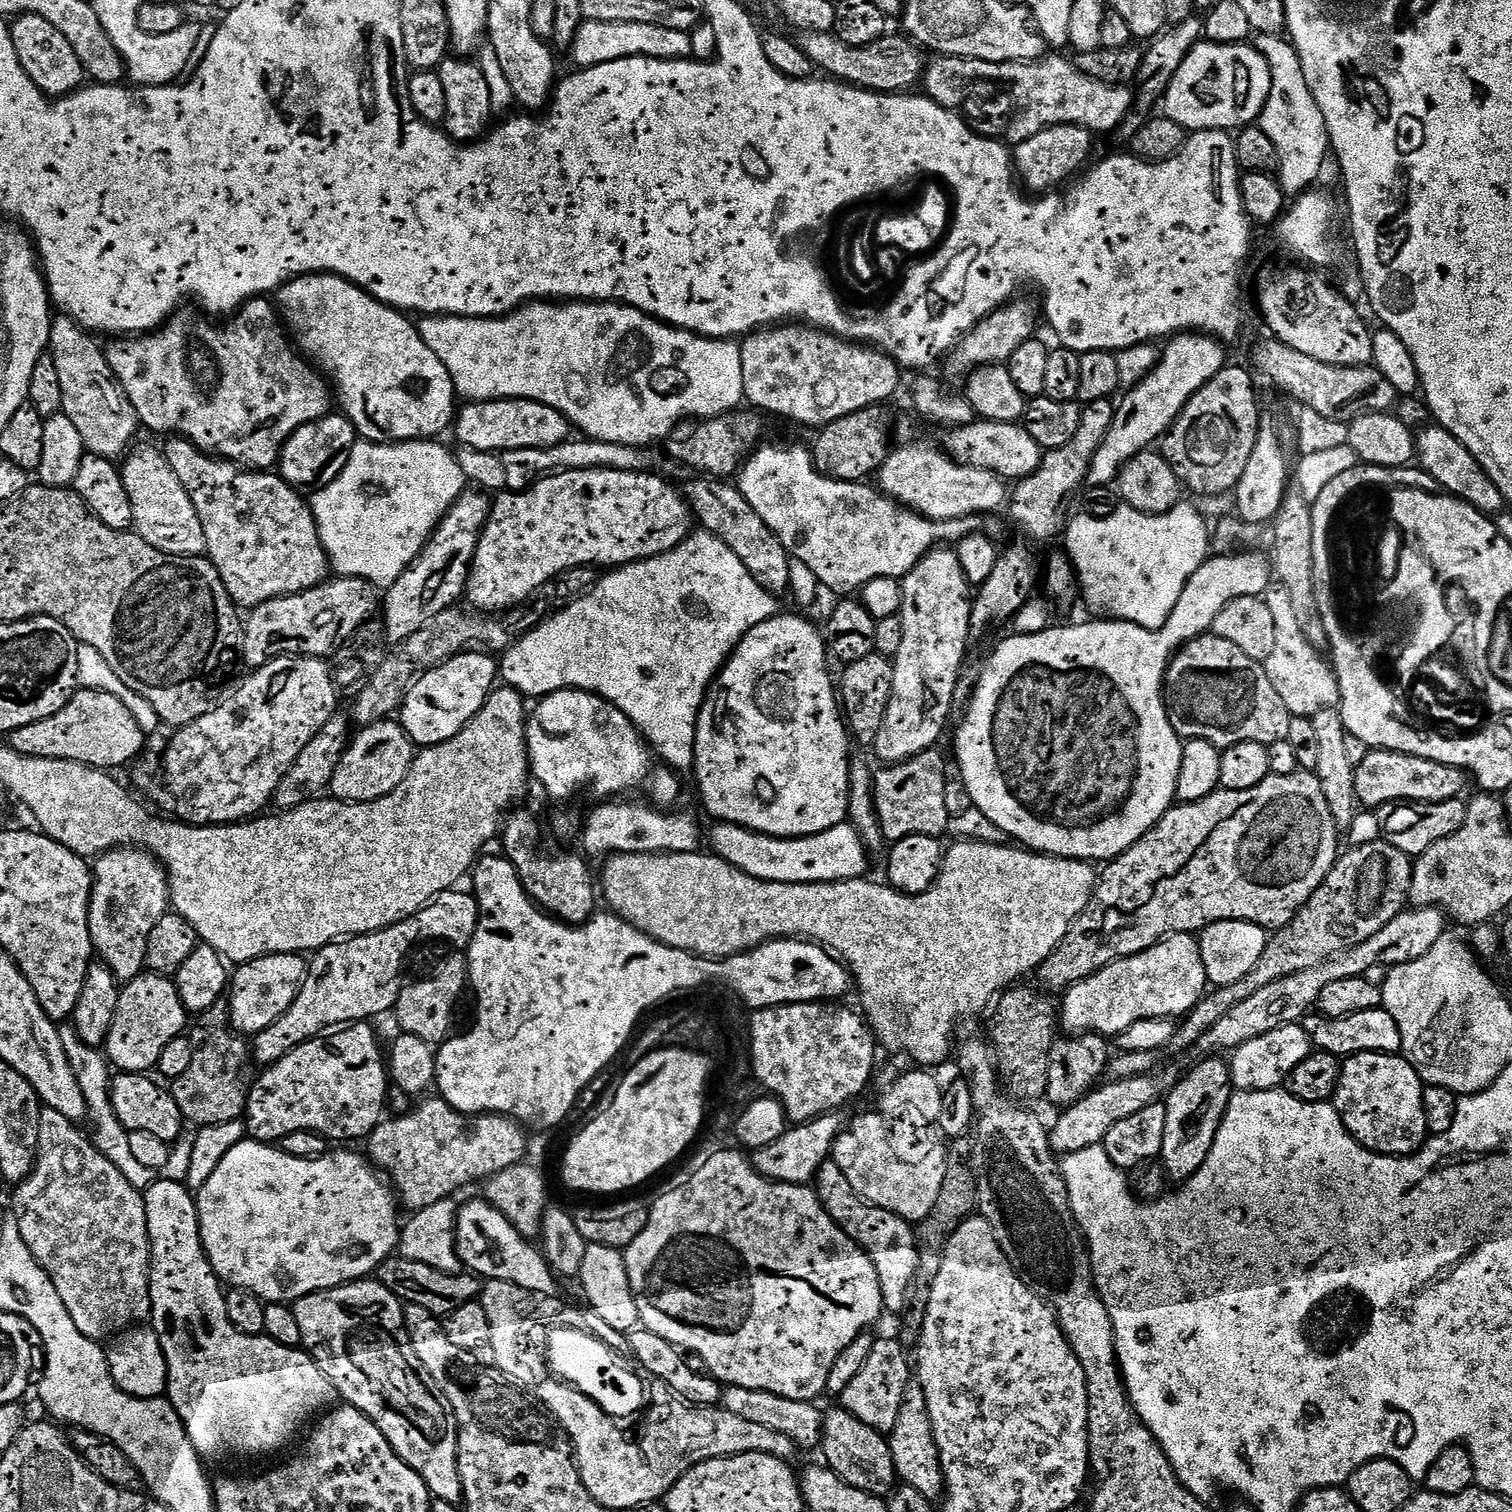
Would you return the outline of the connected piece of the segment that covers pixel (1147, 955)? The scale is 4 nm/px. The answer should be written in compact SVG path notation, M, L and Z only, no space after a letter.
M1177 932L1163 940L1159 944L1155 944L1152 948L1147 948L1144 952L1139 952L1137 956L1127 956L1125 960L1116 960L1113 964L1107 964L1102 970L1098 970L1090 978L1086 978L1082 982L1078 982L1073 988L1069 988L1063 993L1064 1000L1064 1022L1062 1024L1069 1028L1069 1033L1083 1034L1085 1032L1095 1032L1096 1035L1105 1038L1119 1038L1126 1030L1130 1030L1130 1026L1134 1026L1134 1022L1142 1022L1146 1018L1184 1018L1204 999L1206 989L1209 987L1208 975L1206 974L1206 966L1202 962L1202 954L1200 953L1200 942L1195 935L1186 932Z

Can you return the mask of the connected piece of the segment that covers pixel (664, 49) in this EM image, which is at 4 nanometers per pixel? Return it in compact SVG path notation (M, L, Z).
M585 19L576 31L570 49L575 67L583 70L622 58L649 56L655 60L687 60L693 55L692 38L682 30L670 30L666 26L654 26L650 22L602 22Z

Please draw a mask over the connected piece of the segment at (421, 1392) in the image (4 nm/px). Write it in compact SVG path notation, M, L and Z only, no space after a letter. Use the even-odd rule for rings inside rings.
M365 1278L363 1280L353 1280L350 1284L339 1284L337 1288L327 1288L321 1292L304 1296L295 1301L294 1311L298 1318L298 1326L302 1330L303 1347L308 1355L316 1361L320 1369L330 1378L330 1382L336 1387L339 1399L345 1405L354 1407L362 1414L366 1414L366 1418L370 1418L374 1422L374 1426L378 1426L378 1430L382 1430L382 1434L390 1442L392 1449L396 1451L396 1456L402 1458L402 1462L406 1462L406 1466L410 1466L424 1479L429 1493L436 1500L445 1500L448 1504L459 1505L462 1500L462 1493L460 1491L460 1475L458 1474L458 1458L456 1457L458 1454L456 1418L452 1414L452 1407L440 1395L440 1387L434 1382L430 1370L426 1370L426 1366L422 1366L422 1361L418 1359L418 1354L414 1354L410 1334L404 1325L404 1304L402 1301L390 1290L386 1290L386 1286L381 1284L379 1279Z

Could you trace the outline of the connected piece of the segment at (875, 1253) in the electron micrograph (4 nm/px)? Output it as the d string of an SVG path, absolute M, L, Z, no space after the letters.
M831 1158L825 1160L824 1165L816 1171L814 1191L834 1223L866 1253L870 1262L874 1262L874 1270L878 1270L882 1286L885 1309L889 1313L903 1313L909 1307L914 1292L912 1283L917 1283L920 1271L920 1246L913 1225L890 1210L875 1208L873 1204L865 1202L854 1186L846 1182L846 1174L842 1174Z

